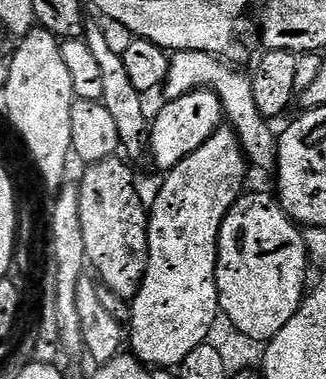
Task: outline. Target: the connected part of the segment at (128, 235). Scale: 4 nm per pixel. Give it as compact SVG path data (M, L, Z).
M118 157L97 161L94 165L85 166L86 174L78 185L80 227L84 227L87 262L92 266L97 280L127 303L133 301L144 283L150 254L148 205L142 202L134 173L129 167L125 160Z

